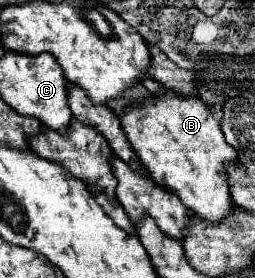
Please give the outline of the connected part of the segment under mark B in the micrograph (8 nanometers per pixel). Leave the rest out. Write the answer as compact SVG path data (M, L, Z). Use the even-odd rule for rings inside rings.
M169 91L127 111L121 125L151 179L159 187L173 191L197 217L207 223L221 223L237 209L231 201L225 163L239 165L239 159L235 149L225 141L219 121L215 121L203 101Z

